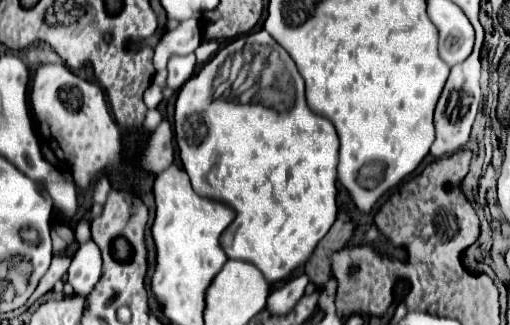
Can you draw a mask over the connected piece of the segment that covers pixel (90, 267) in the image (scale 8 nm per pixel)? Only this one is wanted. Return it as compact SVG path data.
M93 240L79 246L79 250L71 260L69 278L67 278L67 282L75 288L77 294L87 296L93 290L93 286L101 276L101 262L103 260L101 260L99 246Z

